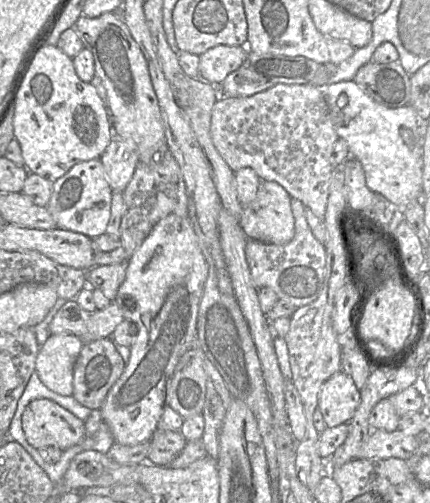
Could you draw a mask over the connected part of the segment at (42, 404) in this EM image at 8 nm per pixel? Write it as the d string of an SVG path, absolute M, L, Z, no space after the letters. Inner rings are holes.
M45 398L35 399L25 407L22 429L29 444L36 449L56 446L64 451L85 438L84 421Z

